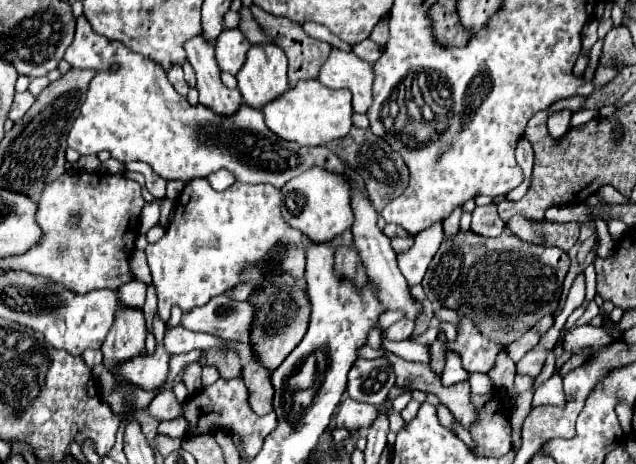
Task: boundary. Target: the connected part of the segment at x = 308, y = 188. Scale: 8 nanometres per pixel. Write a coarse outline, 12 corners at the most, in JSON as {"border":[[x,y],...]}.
{"border":[[310,168],[282,188],[282,216],[314,244],[352,226],[348,188]]}

